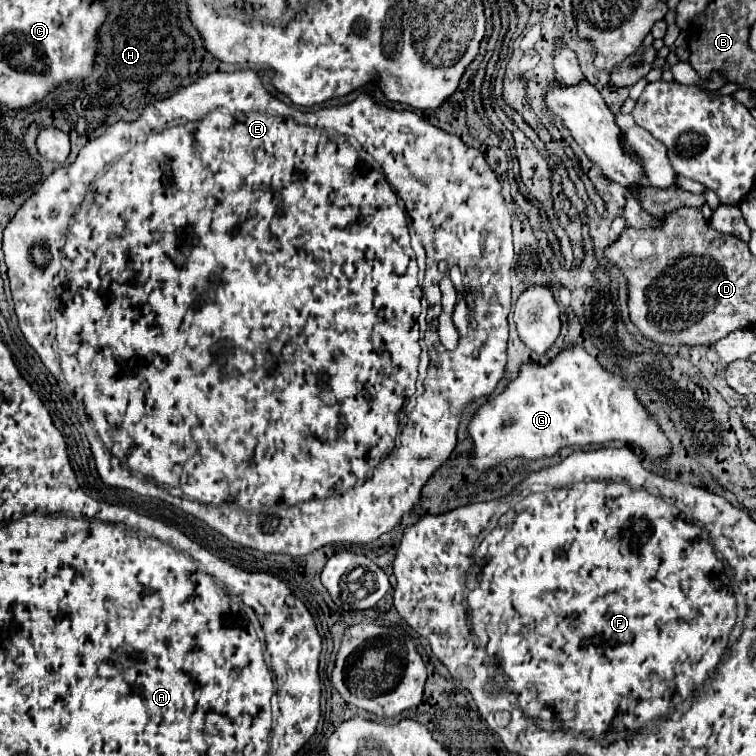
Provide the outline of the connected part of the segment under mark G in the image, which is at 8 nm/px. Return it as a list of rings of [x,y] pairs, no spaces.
[[[569,346],[547,366],[521,366],[519,376],[507,386],[507,390],[493,400],[489,400],[469,424],[469,434],[475,442],[475,468],[487,470],[505,458],[543,458],[553,456],[563,446],[585,446],[599,444],[605,440],[623,440],[641,446],[649,456],[663,458],[669,454],[669,442],[661,432],[655,418],[651,418],[645,408],[637,402],[635,392],[615,374],[603,370],[593,356],[589,356],[579,346]]]

